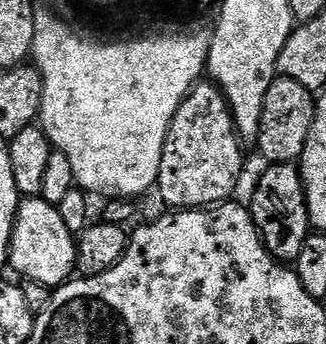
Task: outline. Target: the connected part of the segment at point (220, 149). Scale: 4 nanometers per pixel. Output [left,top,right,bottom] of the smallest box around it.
[156,80,243,211]

